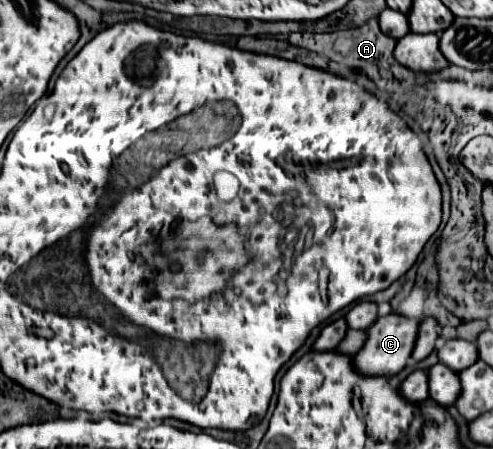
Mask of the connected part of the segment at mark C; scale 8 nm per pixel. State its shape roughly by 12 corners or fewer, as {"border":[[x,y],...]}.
{"border":[[377,318],[353,356],[367,376],[401,372],[421,318]]}

